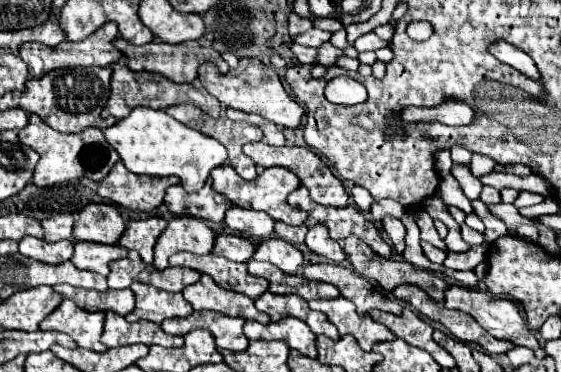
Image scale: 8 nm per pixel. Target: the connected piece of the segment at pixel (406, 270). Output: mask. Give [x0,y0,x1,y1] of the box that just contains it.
[344,237,448,301]

